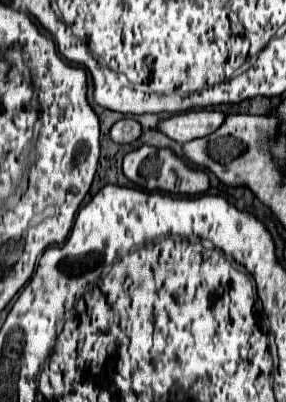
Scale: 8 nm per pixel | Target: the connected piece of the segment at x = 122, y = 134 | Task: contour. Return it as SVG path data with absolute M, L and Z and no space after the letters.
M124 118L124 120L116 122L110 130L112 140L118 144L130 144L130 142L138 140L140 134L142 134L142 126L132 118Z

